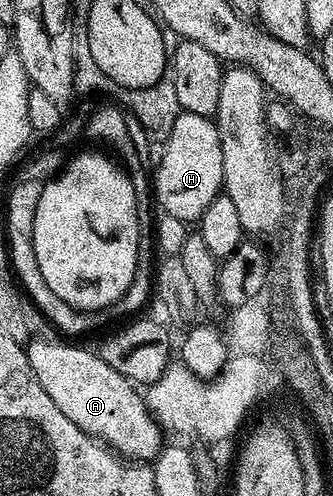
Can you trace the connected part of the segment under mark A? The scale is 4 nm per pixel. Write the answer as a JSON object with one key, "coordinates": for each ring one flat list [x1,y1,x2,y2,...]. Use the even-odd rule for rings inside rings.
{"coordinates":[[31,339,25,345,26,357,32,366,32,374,40,378,40,386,44,386,48,398,56,402,58,409,67,418,72,418,80,430,101,438,127,461,157,461,164,447,164,432,146,407,143,393,125,376,112,370,108,362,101,360,97,351,77,348,74,342,49,344,38,339]]}

